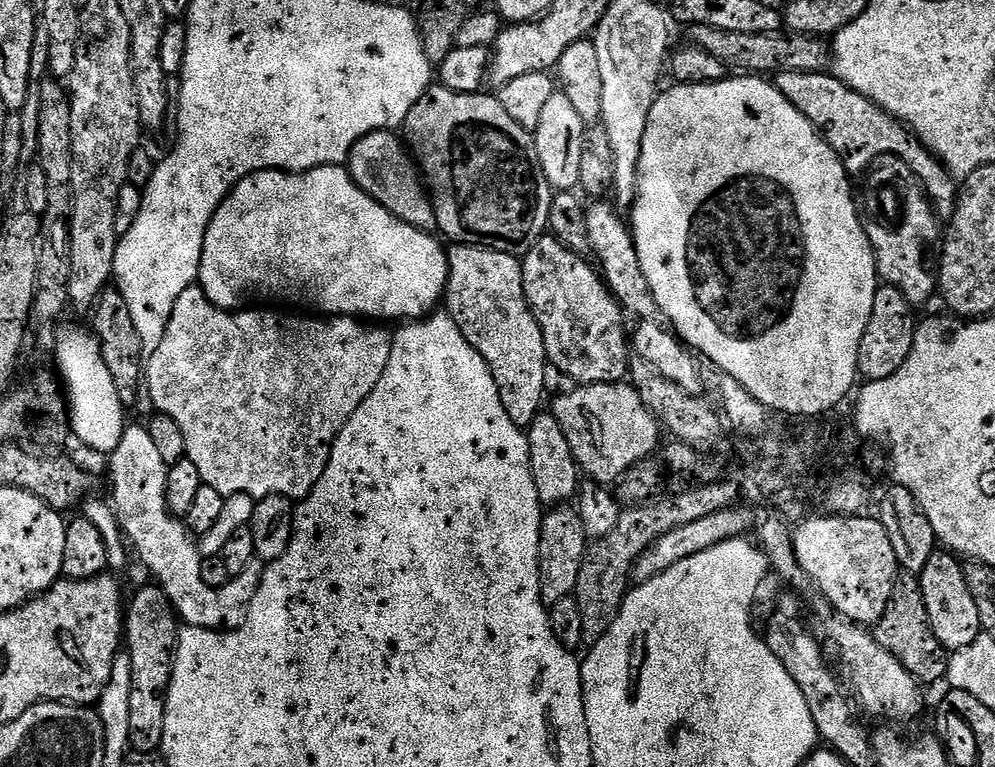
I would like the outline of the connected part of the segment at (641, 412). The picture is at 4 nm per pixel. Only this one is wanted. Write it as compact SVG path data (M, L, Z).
M621 382L618 384L581 384L579 386L573 387L571 390L567 392L559 393L555 397L556 400L552 404L552 416L551 419L558 425L562 426L562 434L566 434L566 442L570 446L570 450L572 451L572 457L576 459L577 465L582 466L583 471L587 473L591 479L595 480L597 483L601 485L611 485L613 483L614 478L620 478L624 475L625 472L631 470L635 464L642 462L648 456L654 455L658 449L661 447L662 439L660 440L660 436L662 437L662 429L660 426L659 420L657 420L656 415L649 410L642 402L642 398L638 394L638 390L628 382Z

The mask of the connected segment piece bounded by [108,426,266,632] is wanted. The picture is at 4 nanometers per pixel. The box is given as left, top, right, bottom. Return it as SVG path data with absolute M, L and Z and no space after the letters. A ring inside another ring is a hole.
M125 427L122 442L118 442L116 449L110 454L112 460L108 464L108 472L112 475L112 496L110 503L116 510L116 520L120 523L121 533L126 537L127 543L140 555L140 560L152 571L155 583L168 596L172 607L176 609L177 617L189 628L212 628L216 632L243 628L244 620L248 617L248 608L254 602L254 594L260 585L264 573L265 561L252 560L243 569L244 576L233 575L226 586L211 588L202 582L202 559L197 541L190 535L185 521L172 515L166 506L166 478L170 465L162 462L154 441L150 439L147 427Z

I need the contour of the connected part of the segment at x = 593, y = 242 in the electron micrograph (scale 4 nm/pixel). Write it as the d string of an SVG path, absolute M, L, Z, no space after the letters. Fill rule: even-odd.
M598 198L587 205L585 212L588 249L591 255L594 254L600 262L598 263L600 273L612 295L619 301L625 313L634 314L635 319L662 324L663 312L654 300L649 282L642 273L631 229L625 219L623 222L620 218L621 213L617 210L615 203L606 198Z

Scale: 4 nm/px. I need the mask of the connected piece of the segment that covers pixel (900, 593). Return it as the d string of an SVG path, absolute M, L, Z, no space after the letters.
M899 571L891 590L886 612L872 630L880 646L890 650L922 684L943 681L948 673L948 652L935 637L929 624L925 600L922 598L921 584L915 573Z

